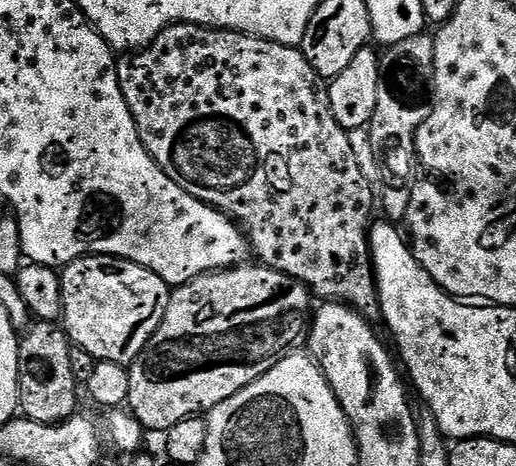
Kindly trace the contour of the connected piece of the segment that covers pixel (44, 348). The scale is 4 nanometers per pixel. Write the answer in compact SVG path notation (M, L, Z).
M35 321L30 329L21 335L18 343L18 401L21 413L31 418L33 422L39 422L45 426L57 426L58 423L66 422L79 413L80 383L78 377L72 372L71 345L65 329L58 322Z

